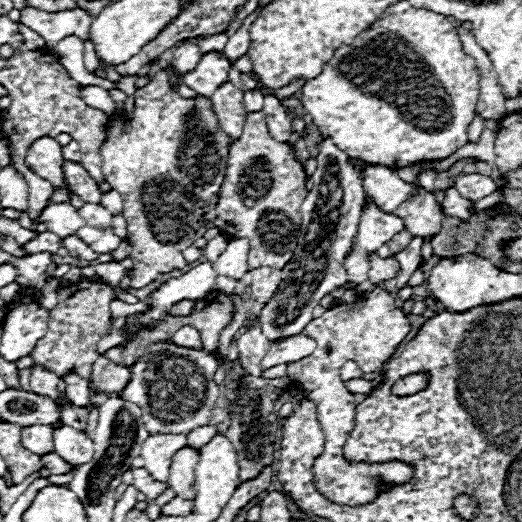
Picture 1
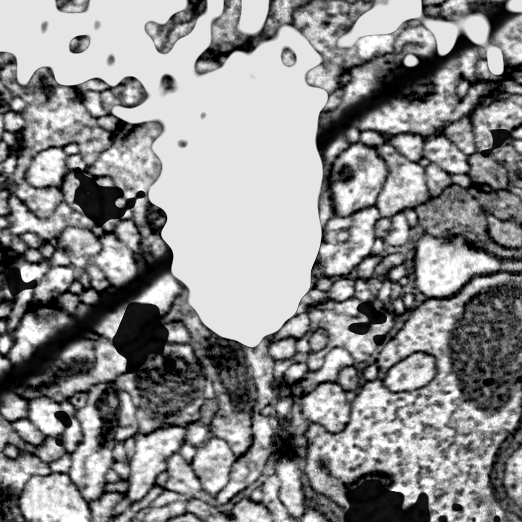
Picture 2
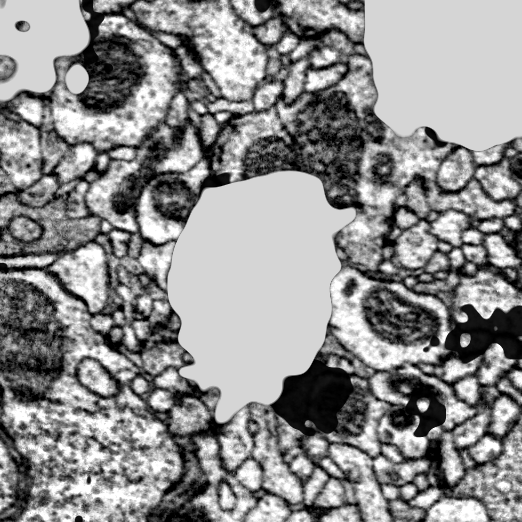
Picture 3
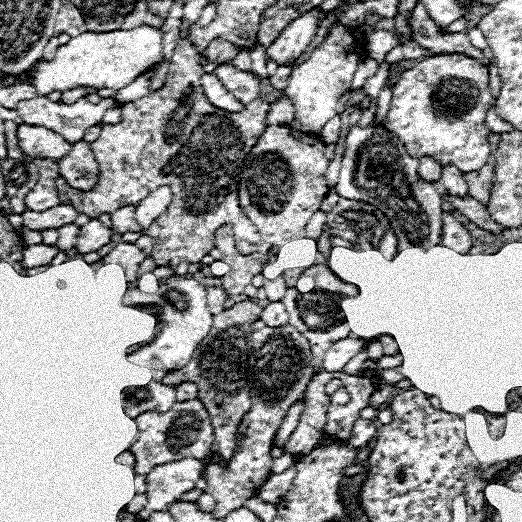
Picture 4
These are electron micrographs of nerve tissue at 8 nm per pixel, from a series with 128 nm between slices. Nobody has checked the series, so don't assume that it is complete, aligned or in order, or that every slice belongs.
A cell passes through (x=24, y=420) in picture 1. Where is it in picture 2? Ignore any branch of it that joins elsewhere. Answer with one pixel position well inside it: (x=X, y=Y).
(x=82, y=362)

